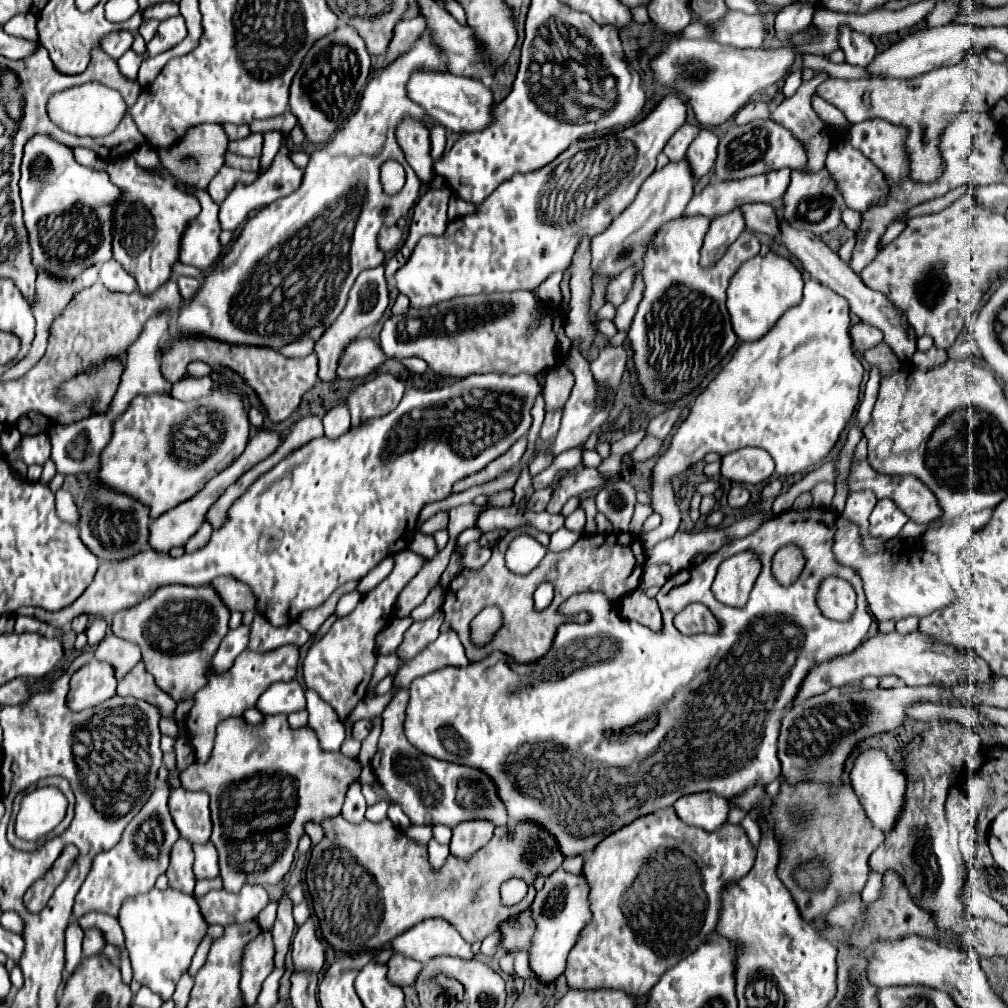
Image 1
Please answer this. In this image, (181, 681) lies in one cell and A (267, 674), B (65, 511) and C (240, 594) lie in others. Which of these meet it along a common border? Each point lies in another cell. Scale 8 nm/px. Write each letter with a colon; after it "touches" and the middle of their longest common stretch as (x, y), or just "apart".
A: touches (205, 679)
B: apart
C: touches (219, 596)

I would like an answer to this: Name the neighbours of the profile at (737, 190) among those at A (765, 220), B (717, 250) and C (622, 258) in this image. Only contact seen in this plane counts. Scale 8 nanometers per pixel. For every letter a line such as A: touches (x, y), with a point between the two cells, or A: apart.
A: touches (757, 202)
B: touches (723, 214)
C: touches (688, 203)

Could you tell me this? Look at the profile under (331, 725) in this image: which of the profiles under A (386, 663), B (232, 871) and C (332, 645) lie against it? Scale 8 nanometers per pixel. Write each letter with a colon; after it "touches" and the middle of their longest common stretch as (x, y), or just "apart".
A: apart
B: touches (319, 743)
C: touches (326, 703)

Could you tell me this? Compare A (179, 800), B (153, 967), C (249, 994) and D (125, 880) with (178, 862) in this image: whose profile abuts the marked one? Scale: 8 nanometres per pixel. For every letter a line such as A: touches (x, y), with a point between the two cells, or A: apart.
A: touches (186, 839)
B: touches (180, 891)
C: apart
D: touches (170, 852)

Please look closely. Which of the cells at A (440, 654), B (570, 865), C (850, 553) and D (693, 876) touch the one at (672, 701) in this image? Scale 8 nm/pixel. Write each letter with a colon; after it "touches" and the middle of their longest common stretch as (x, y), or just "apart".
A: touches (437, 669)
B: touches (574, 855)
C: touches (850, 566)
D: touches (626, 825)

